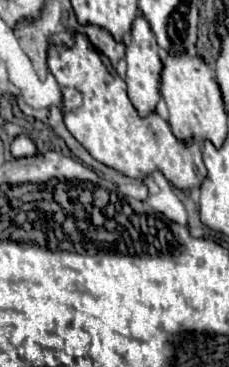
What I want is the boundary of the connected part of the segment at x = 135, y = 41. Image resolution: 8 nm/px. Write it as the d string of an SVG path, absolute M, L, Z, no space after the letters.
M139 16L131 28L131 34L129 34L129 46L127 46L127 54L125 54L125 60L127 60L127 92L129 92L129 98L133 102L133 106L137 108L139 116L149 116L155 112L159 100L161 100L161 92L159 92L159 78L161 78L161 72L163 72L163 60L161 60L161 54L159 54L159 46L155 44L155 36L151 32L151 28L147 28L147 22Z

